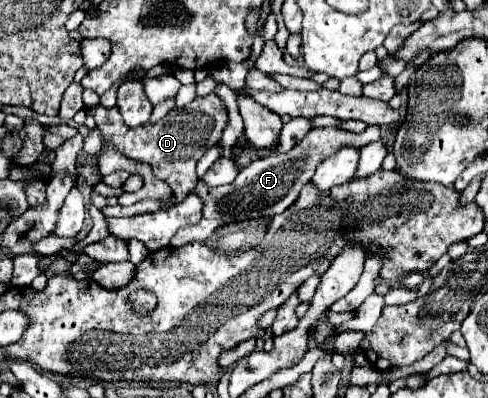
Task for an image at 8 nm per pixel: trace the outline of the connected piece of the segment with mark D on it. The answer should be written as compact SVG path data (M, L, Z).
M213 92L203 98L197 96L191 104L183 108L173 108L165 118L161 118L155 124L143 124L137 128L129 128L123 122L117 106L113 108L95 106L91 114L95 116L95 122L105 140L111 140L115 148L123 152L127 158L149 164L153 174L173 188L175 204L179 204L195 188L197 162L211 146L215 146L221 140L221 134L227 126L227 108Z

